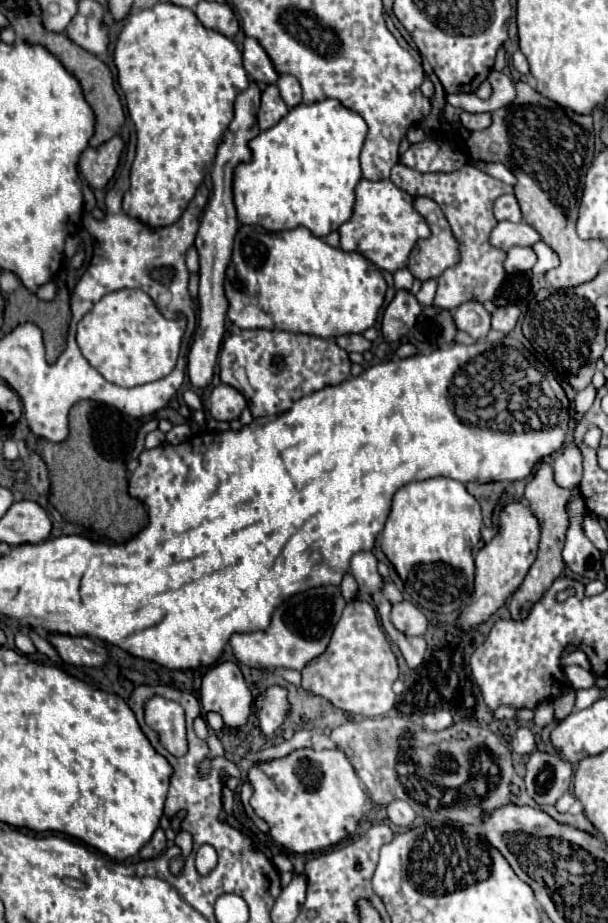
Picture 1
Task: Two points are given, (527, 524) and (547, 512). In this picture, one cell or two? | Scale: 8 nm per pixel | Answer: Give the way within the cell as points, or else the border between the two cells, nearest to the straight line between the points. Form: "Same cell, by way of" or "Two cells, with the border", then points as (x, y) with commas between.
Two cells, with the border (507, 601), (524, 581), (530, 566), (536, 561), (539, 550), (541, 536), (540, 521), (536, 516), (535, 510), (532, 510), (528, 501), (523, 499)

